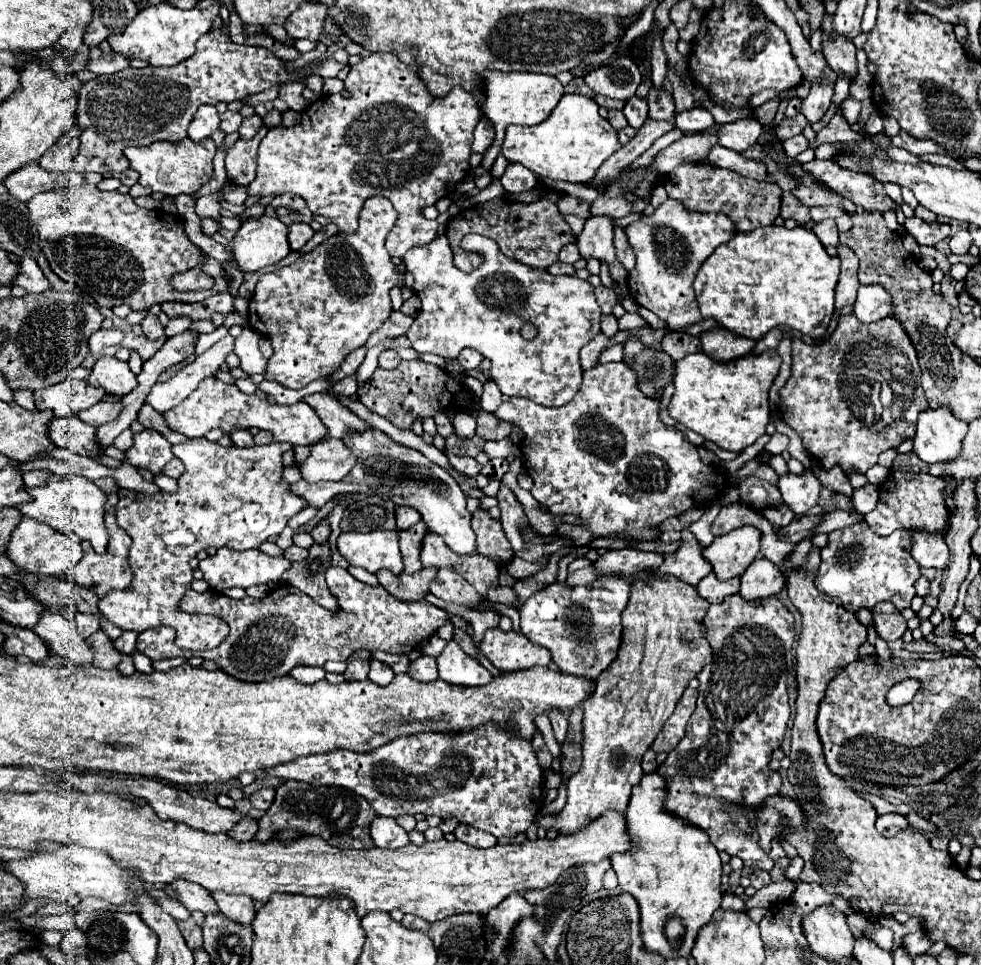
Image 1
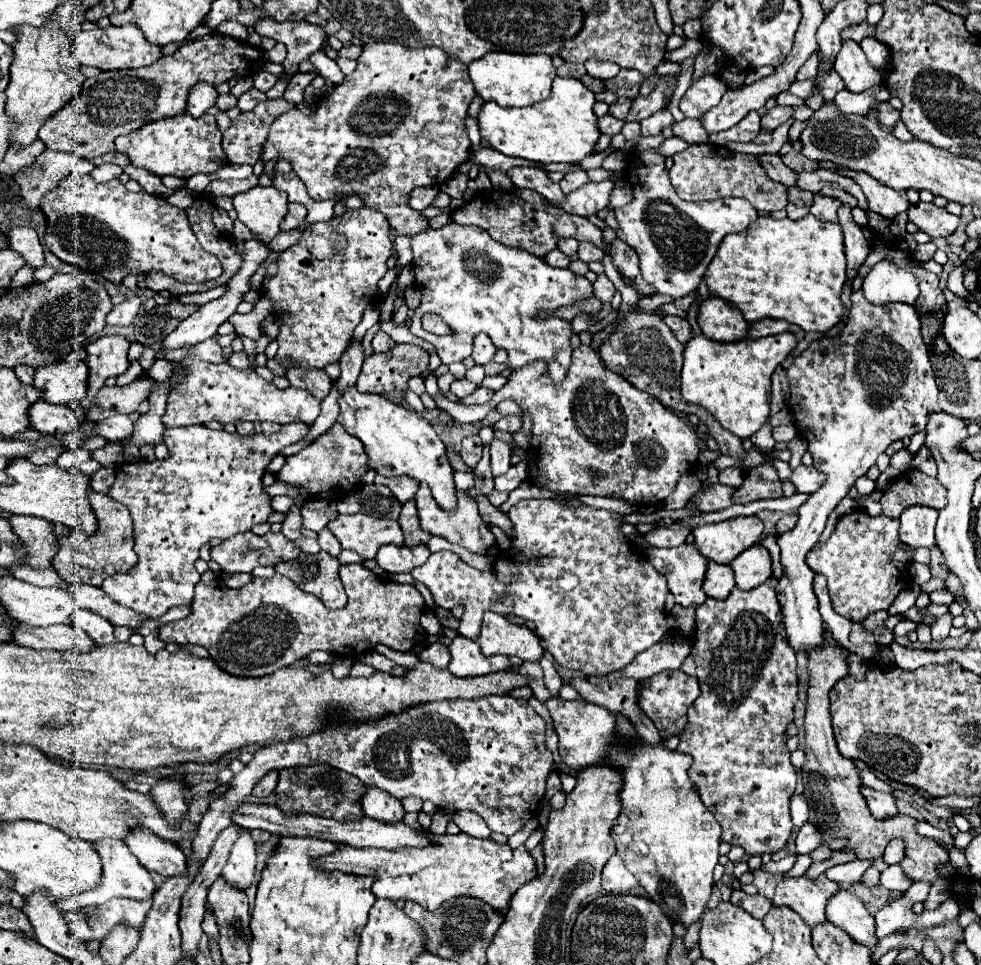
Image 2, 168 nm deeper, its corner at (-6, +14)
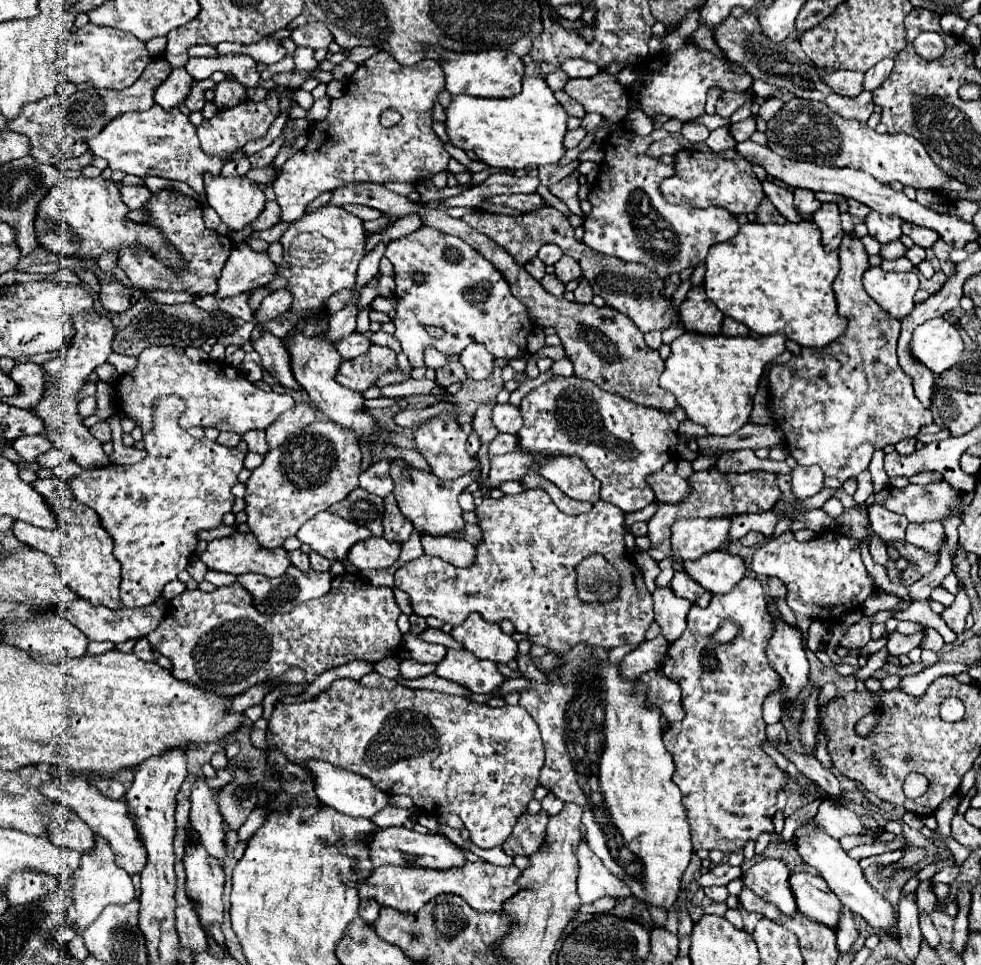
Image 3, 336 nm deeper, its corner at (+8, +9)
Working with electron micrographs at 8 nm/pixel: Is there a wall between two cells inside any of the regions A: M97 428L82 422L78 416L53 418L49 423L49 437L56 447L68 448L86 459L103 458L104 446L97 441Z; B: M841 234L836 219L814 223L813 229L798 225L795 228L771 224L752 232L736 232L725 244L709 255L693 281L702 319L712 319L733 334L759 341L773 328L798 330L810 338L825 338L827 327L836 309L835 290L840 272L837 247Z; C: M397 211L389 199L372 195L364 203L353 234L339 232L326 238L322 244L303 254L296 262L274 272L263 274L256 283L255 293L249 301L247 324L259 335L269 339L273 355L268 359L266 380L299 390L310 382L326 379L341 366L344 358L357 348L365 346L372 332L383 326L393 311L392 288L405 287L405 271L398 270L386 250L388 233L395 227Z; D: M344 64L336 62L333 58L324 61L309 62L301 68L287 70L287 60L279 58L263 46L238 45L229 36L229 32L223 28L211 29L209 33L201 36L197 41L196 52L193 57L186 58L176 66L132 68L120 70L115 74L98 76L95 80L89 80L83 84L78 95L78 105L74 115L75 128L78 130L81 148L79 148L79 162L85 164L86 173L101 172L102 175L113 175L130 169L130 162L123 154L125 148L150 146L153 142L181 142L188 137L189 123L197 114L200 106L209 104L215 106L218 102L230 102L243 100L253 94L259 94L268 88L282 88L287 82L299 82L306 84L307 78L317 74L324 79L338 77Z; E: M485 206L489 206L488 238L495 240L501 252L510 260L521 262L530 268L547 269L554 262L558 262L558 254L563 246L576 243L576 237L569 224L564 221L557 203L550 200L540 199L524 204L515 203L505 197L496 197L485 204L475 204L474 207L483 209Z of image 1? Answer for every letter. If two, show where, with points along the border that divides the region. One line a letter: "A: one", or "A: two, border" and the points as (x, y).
A: one
B: two, border (812, 230), (822, 247), (831, 256), (837, 256)
C: one
D: one
E: one

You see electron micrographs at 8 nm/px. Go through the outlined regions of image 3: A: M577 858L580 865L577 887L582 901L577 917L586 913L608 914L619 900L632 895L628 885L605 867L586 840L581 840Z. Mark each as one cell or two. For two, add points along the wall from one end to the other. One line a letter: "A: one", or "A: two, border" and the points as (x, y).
A: two, border (618, 900), (603, 897), (593, 902), (582, 904)

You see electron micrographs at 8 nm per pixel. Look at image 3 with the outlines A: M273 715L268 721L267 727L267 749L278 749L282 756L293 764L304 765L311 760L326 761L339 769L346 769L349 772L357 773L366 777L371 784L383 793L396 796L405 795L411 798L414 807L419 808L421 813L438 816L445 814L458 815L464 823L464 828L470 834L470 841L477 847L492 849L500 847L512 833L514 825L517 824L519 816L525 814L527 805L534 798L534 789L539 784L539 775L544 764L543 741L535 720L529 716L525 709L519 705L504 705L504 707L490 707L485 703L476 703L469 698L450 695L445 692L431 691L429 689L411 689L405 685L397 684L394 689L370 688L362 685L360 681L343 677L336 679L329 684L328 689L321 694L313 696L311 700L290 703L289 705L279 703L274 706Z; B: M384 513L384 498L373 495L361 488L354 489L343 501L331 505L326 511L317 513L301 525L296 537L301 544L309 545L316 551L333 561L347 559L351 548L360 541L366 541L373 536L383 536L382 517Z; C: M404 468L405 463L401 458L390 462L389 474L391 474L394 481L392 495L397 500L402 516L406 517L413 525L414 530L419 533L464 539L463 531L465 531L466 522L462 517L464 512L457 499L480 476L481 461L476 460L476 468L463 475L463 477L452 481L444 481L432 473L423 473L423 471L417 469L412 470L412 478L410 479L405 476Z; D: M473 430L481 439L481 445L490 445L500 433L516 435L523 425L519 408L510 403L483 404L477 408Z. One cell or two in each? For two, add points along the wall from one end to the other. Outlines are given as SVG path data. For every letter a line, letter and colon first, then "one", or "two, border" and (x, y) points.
A: one
B: two, border (326, 511), (339, 514), (358, 524), (363, 524), (373, 535)
C: one
D: two, border (494, 404), (491, 407), (491, 421), (498, 433)

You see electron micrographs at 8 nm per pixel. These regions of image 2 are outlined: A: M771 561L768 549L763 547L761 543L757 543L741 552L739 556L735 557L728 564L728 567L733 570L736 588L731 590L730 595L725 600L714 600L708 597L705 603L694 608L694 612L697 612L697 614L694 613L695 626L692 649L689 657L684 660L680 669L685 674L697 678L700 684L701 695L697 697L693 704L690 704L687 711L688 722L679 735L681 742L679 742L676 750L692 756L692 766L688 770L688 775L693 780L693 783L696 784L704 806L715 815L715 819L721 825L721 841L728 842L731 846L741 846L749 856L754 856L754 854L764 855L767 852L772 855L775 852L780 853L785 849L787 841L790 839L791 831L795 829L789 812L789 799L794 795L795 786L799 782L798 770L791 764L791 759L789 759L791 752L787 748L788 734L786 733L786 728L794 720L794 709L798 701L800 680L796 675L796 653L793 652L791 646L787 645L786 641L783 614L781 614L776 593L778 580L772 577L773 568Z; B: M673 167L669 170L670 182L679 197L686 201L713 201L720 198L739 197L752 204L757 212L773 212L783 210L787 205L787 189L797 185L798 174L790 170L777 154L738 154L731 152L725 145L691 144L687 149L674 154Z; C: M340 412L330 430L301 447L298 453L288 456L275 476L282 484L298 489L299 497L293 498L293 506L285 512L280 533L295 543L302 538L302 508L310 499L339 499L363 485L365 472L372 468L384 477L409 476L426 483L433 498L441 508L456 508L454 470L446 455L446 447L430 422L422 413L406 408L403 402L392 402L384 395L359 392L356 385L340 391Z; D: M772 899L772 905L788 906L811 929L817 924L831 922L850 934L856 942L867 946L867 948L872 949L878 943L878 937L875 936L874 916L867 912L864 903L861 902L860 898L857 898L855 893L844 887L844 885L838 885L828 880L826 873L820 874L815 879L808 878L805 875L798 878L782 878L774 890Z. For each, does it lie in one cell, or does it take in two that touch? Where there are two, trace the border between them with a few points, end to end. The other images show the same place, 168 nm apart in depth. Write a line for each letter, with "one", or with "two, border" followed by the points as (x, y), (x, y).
A: two, border (772, 577), (765, 579), (748, 590), (736, 587)
B: two, border (757, 155), (756, 157), (766, 173), (772, 179), (788, 188)
C: two, border (336, 423), (338, 422), (362, 444), (367, 464), (370, 467)
D: two, border (839, 885), (826, 902), (825, 917), (828, 921)

